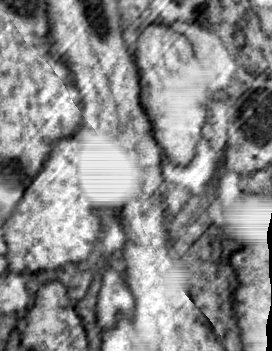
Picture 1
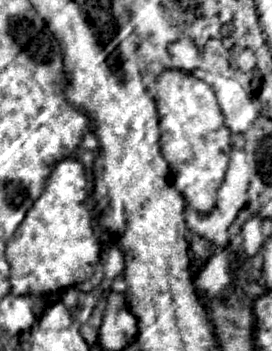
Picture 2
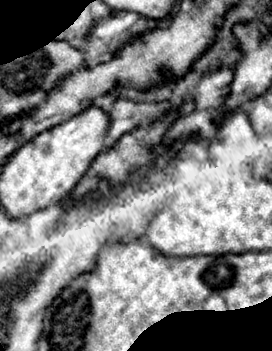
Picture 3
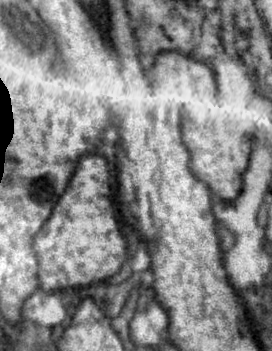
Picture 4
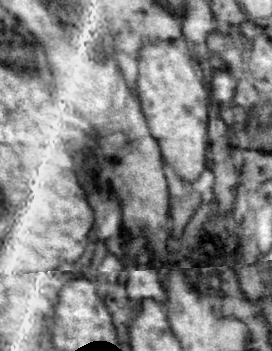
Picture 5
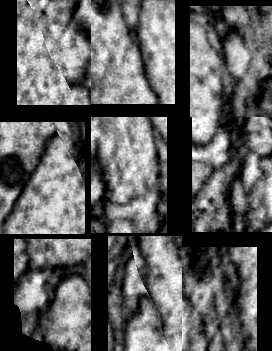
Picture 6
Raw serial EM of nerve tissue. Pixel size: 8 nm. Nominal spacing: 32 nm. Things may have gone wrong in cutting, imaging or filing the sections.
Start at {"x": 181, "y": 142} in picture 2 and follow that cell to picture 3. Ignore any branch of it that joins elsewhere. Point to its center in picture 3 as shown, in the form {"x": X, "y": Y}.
{"x": 41, "y": 172}

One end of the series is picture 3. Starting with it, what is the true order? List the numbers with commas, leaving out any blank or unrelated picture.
3, 5, 6, 1, 2, 4

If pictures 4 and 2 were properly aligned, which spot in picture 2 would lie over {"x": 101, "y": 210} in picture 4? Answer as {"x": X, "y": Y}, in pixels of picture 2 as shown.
{"x": 75, "y": 215}

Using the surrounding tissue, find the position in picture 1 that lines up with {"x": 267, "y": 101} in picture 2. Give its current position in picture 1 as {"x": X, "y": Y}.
{"x": 247, "y": 56}

